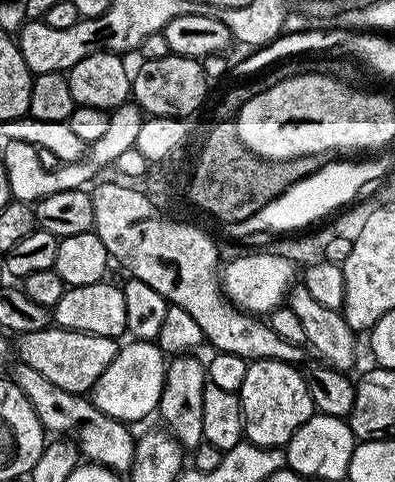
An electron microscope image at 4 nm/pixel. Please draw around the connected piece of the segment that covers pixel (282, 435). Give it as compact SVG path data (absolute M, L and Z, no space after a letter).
M273 358L249 362L247 376L239 393L245 421L245 438L256 446L284 448L293 433L315 413L304 373L296 365L276 362Z

